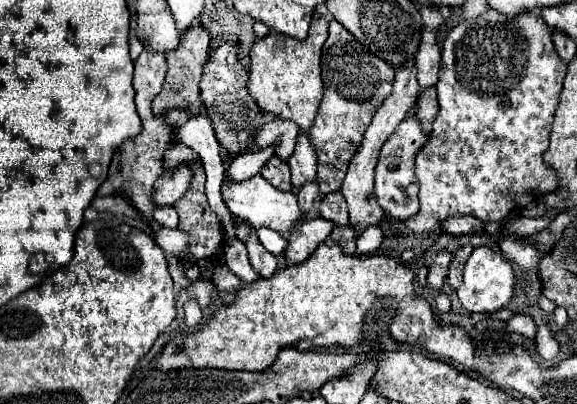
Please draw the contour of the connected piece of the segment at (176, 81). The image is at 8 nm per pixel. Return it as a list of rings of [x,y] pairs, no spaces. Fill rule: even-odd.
[[[193,25],[185,35],[181,35],[181,41],[177,49],[169,51],[167,55],[167,77],[163,83],[163,89],[159,95],[153,99],[153,113],[159,115],[165,109],[175,109],[175,107],[189,107],[193,115],[199,113],[199,79],[203,75],[203,65],[209,59],[209,33],[205,31],[203,25]]]

